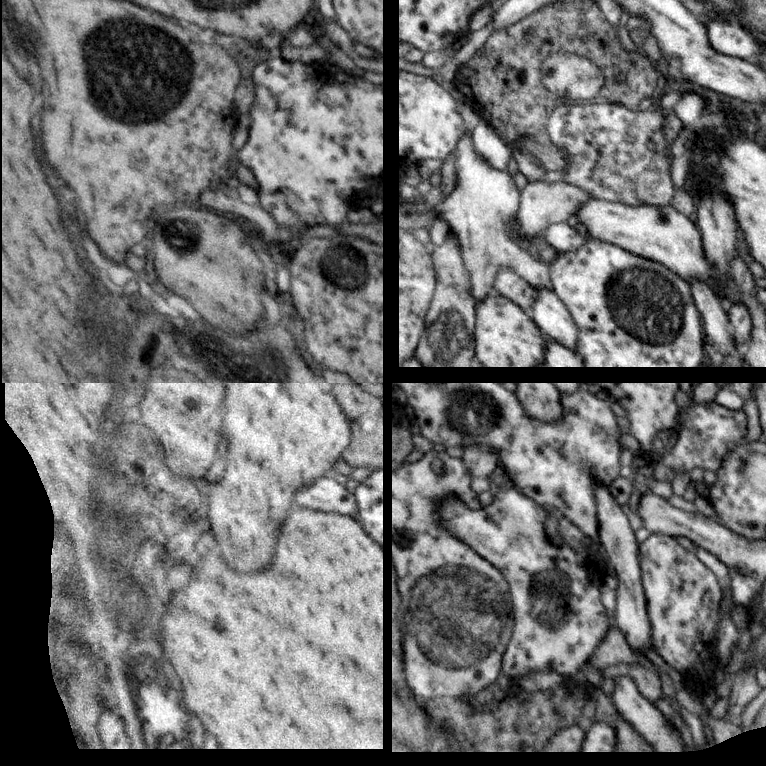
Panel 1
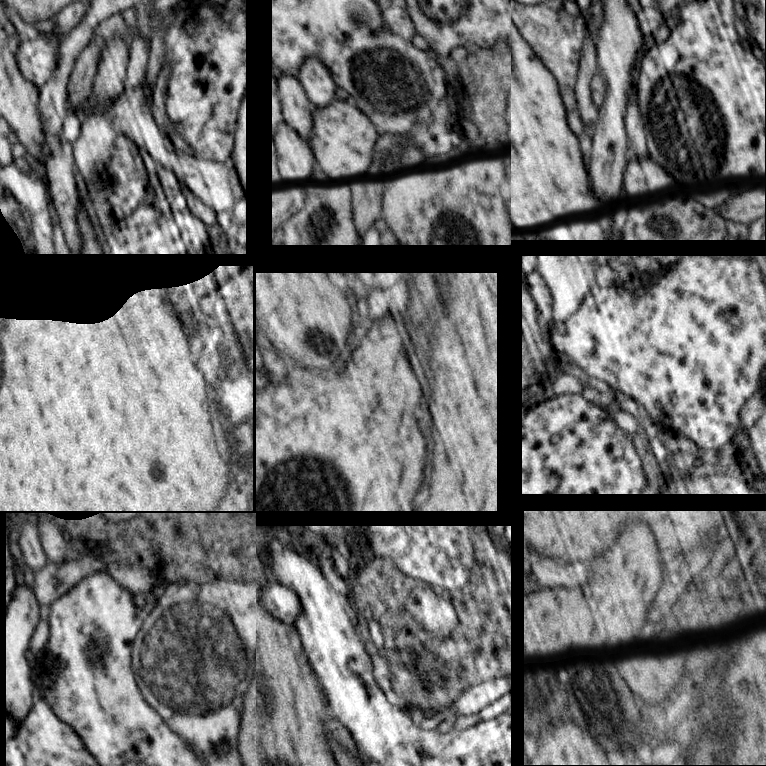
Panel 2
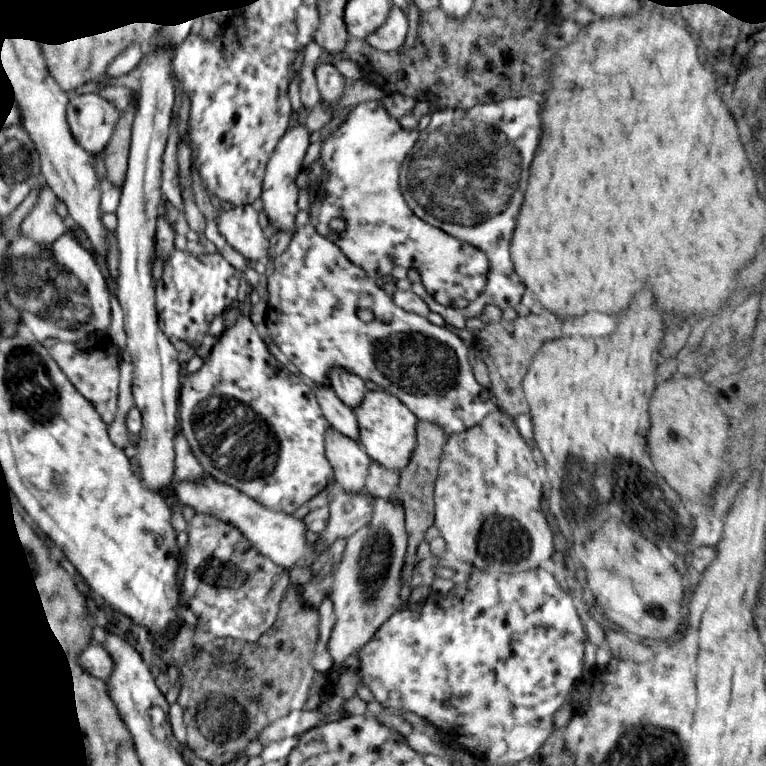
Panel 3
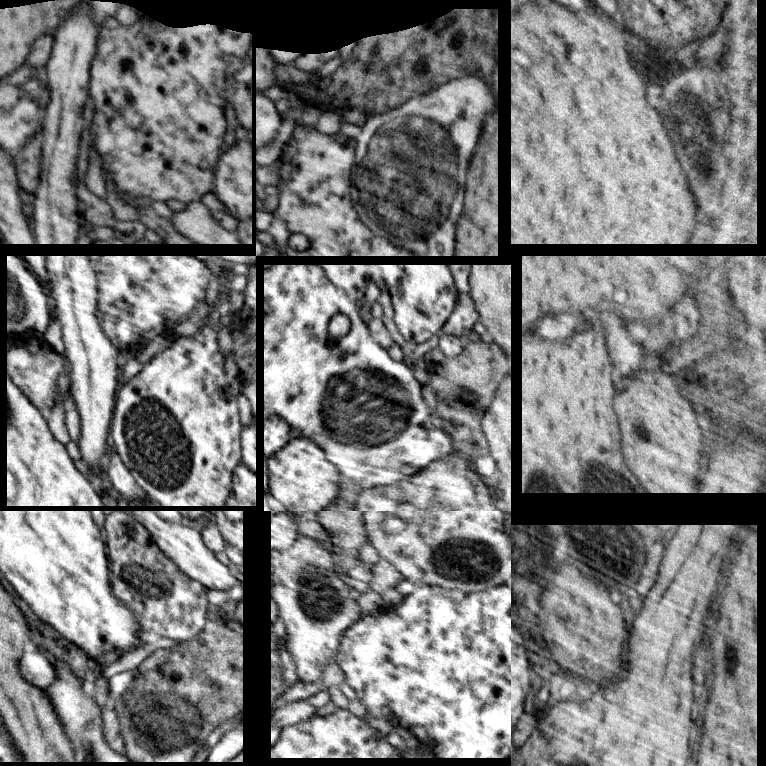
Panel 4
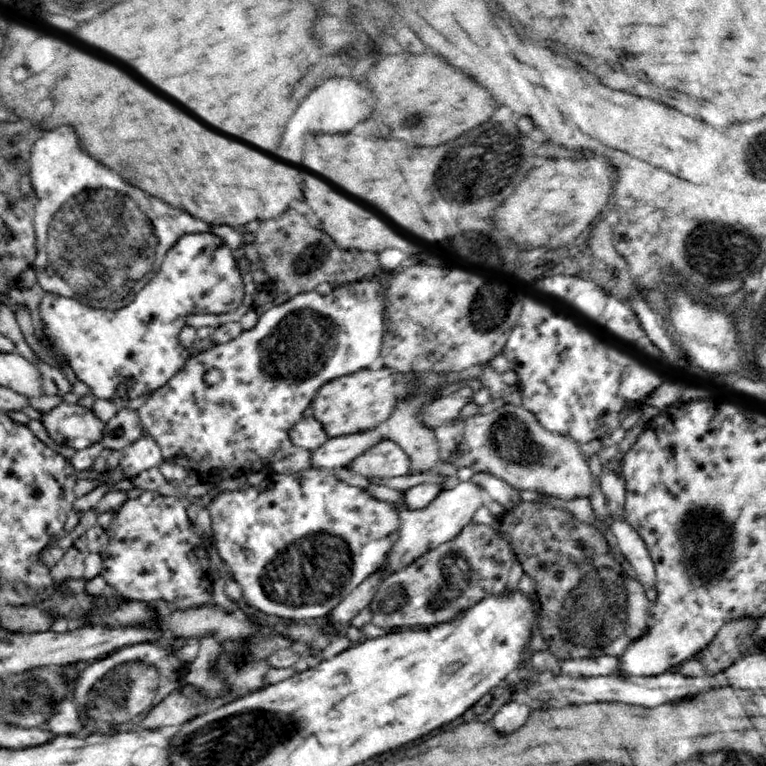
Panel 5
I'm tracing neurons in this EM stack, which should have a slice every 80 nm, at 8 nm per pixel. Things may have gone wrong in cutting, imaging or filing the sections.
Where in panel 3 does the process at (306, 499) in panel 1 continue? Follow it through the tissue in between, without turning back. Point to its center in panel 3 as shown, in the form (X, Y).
(594, 325)

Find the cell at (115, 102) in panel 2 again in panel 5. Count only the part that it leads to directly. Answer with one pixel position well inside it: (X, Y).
(143, 453)

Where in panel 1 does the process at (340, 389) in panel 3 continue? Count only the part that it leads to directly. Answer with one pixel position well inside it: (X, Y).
(539, 399)

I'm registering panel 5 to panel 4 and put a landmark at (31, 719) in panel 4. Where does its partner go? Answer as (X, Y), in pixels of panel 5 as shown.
(556, 735)

